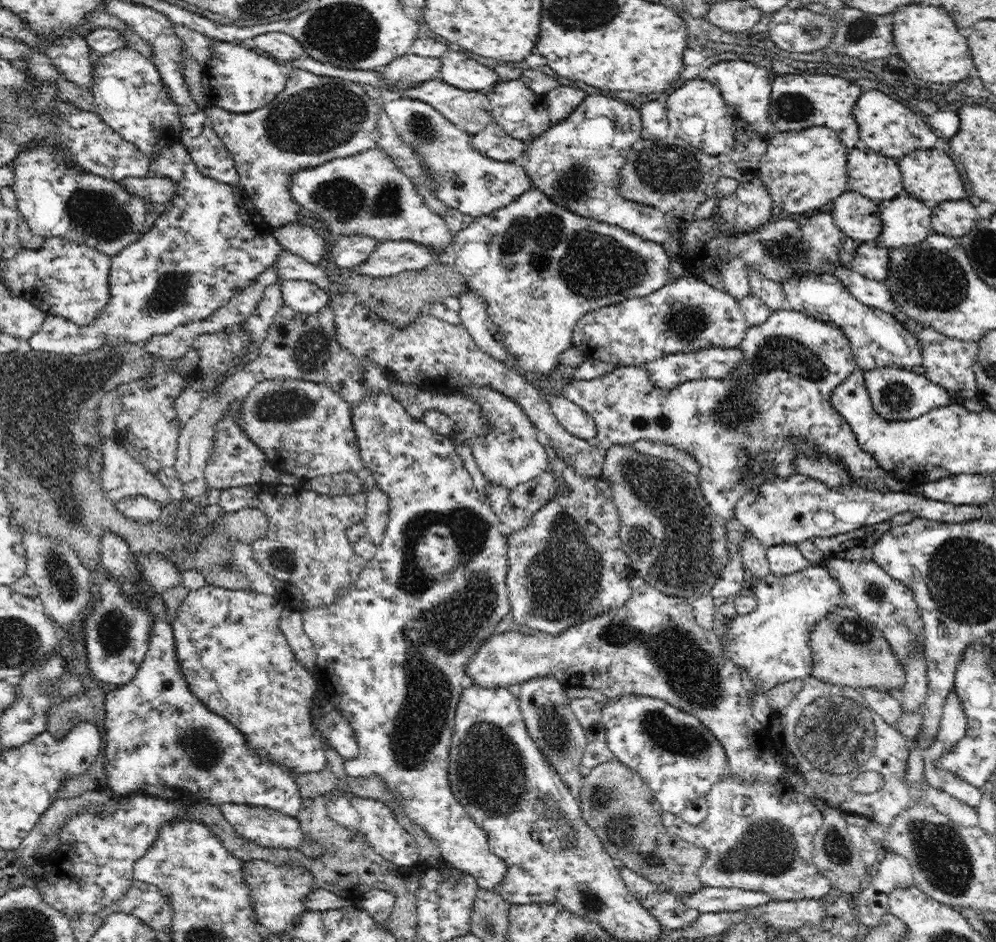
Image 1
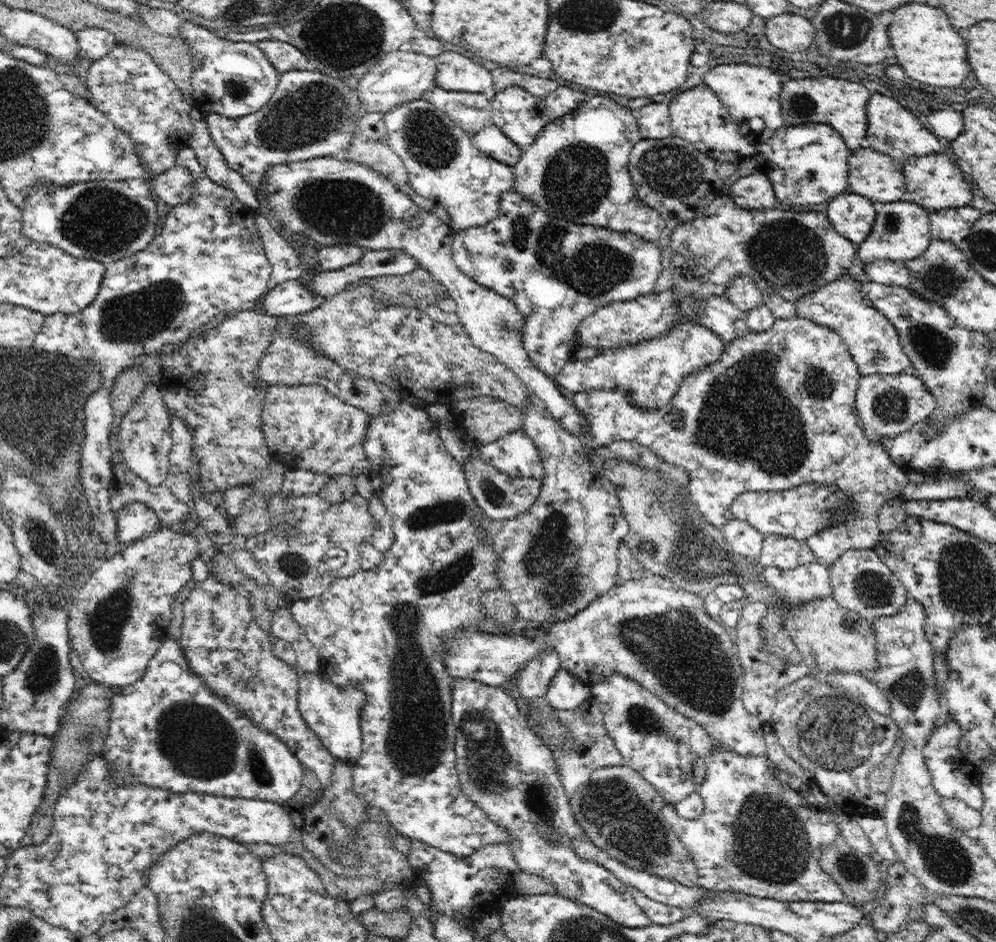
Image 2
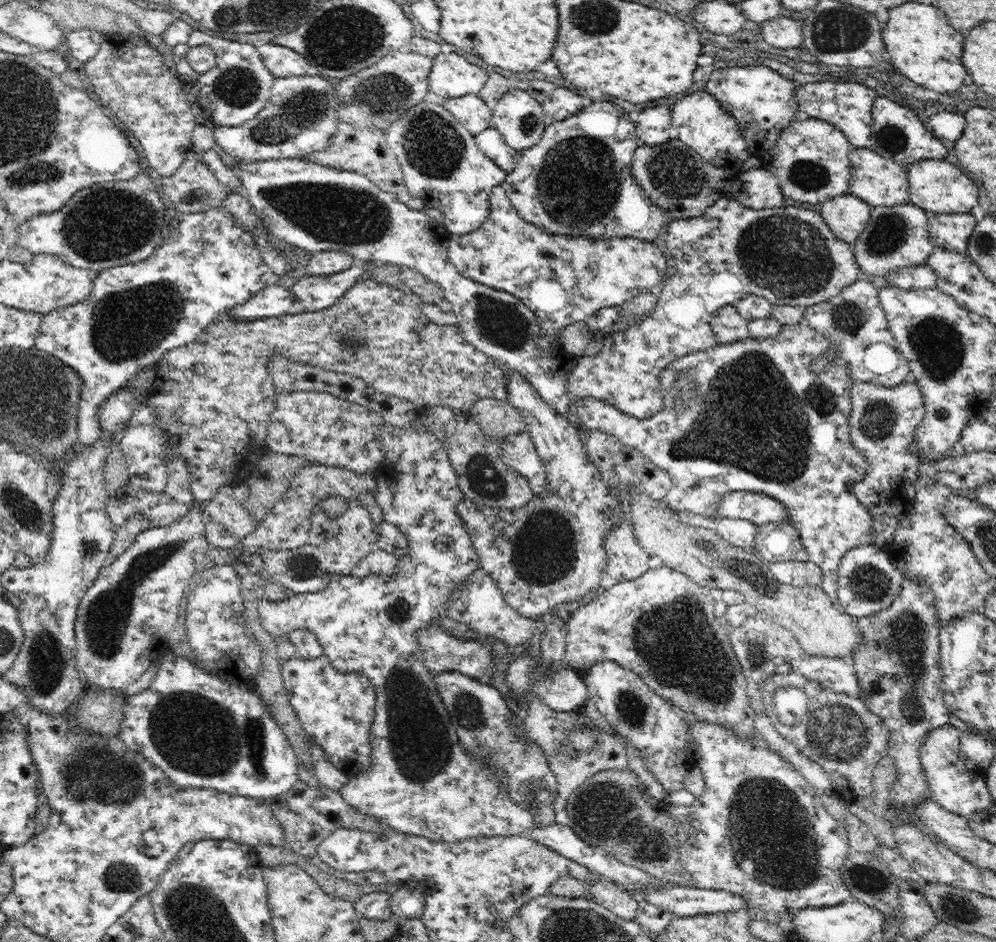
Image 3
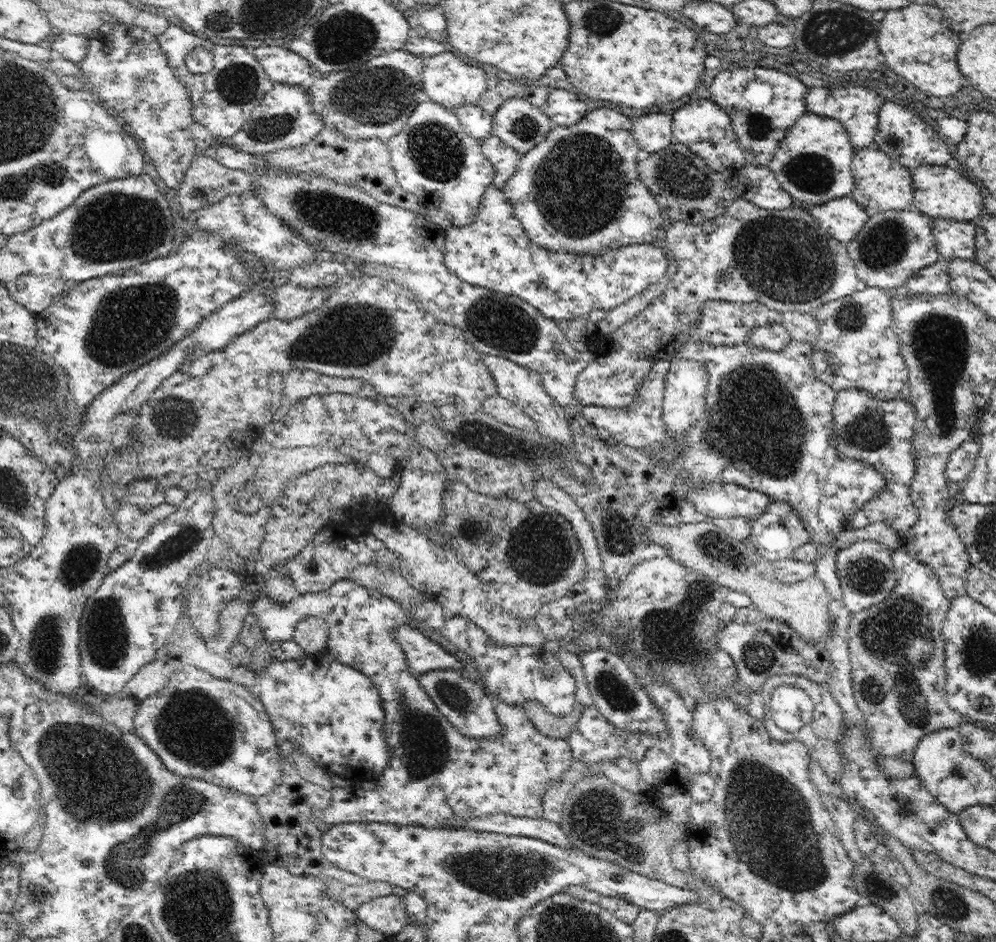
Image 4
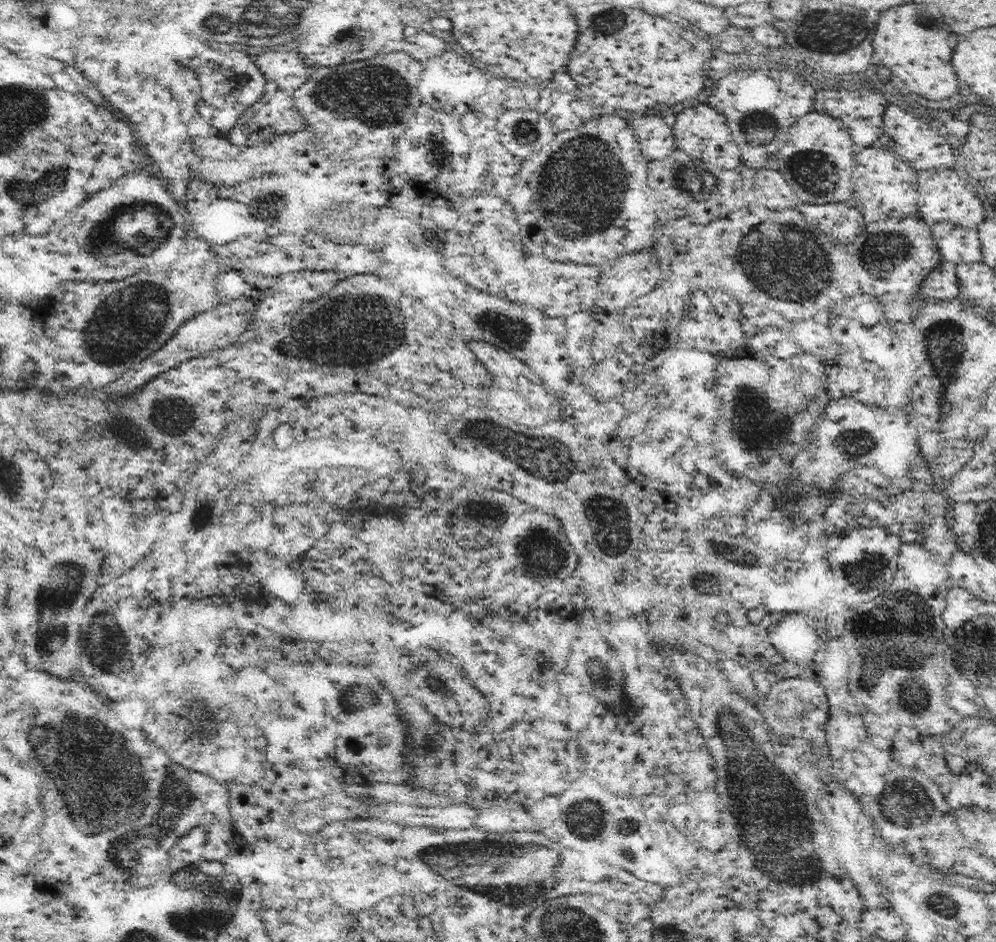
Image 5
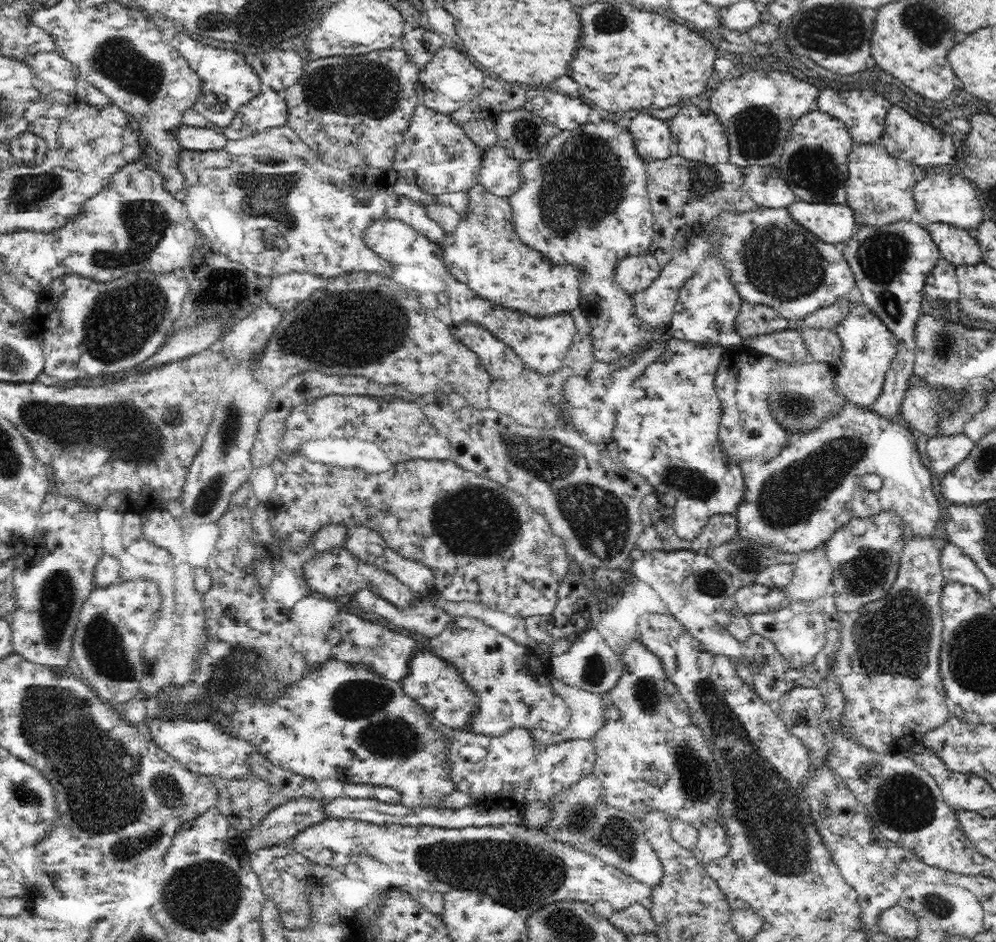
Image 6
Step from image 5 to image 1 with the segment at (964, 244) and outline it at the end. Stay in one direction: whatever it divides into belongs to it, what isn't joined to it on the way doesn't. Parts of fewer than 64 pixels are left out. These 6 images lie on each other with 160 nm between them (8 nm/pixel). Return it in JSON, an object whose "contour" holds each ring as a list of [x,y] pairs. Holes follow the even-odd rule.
{"contour":[[[964,199],[947,200],[932,209],[931,229],[940,235],[960,238],[971,232],[980,219],[976,208]]]}

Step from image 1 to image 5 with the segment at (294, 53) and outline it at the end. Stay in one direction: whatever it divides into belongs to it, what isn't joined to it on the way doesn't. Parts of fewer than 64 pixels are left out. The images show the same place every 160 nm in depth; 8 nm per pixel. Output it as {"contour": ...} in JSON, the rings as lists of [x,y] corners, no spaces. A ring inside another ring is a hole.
{"contour":[[[260,50],[252,52],[253,59],[268,82],[287,91],[304,84],[306,66],[286,50]]]}

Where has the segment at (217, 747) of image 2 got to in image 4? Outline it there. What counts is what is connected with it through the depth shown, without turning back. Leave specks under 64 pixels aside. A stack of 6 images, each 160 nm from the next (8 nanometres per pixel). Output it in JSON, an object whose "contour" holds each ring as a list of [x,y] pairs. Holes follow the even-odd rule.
{"contour":[[[198,665],[194,666],[193,669],[189,669],[186,666],[186,669],[182,668],[174,672],[165,689],[145,698],[145,700],[141,702],[138,701],[138,704],[138,712],[134,715],[134,732],[140,736],[140,739],[146,741],[146,744],[156,752],[156,755],[162,759],[162,763],[164,763],[164,766],[166,766],[166,769],[169,769],[170,772],[174,772],[174,774],[179,774],[180,776],[202,779],[222,787],[229,787],[232,791],[238,791],[250,797],[264,796],[282,782],[282,764],[281,760],[279,760],[278,743],[276,743],[276,734],[274,734],[273,725],[269,720],[269,715],[266,713],[262,702],[258,700],[257,696],[251,694],[247,687],[238,685],[237,682],[232,682],[226,678],[213,675],[208,667],[200,670],[198,669]]]}

